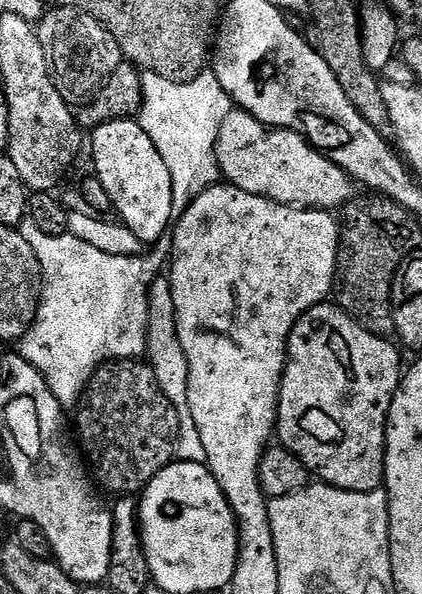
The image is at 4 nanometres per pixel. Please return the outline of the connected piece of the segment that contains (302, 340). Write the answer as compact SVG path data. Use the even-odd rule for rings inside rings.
M322 303L309 309L297 320L297 326L291 331L285 374L281 376L281 398L277 404L275 437L309 468L314 478L320 479L324 484L360 493L382 488L385 479L385 429L389 426L389 408L393 396L397 393L397 386L400 385L403 376L403 364L401 365L401 357L397 354L396 348L398 349L398 346L392 340L376 337L372 331L364 329L356 317L349 316L344 309L333 303Z

